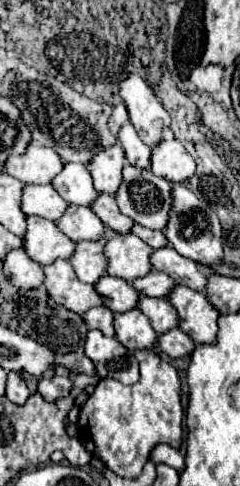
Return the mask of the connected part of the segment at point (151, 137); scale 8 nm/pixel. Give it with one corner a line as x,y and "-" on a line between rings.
129,74
119,82
119,94
127,106
129,120
139,138
147,146
155,146
161,140
161,132
169,126
171,120
159,98
137,74

